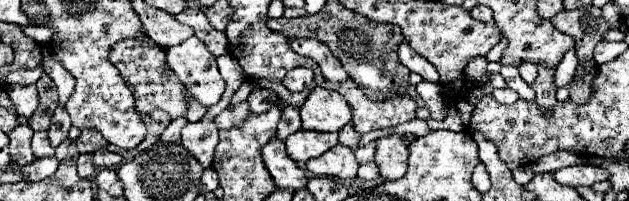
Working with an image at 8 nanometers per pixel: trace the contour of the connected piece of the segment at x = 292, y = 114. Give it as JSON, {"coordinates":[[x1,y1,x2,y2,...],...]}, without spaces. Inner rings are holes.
{"coordinates":[[287,106,283,108,279,126,277,126,277,138,285,140,287,136,295,134,297,130,301,130,301,120,299,120,299,108,295,106]]}

